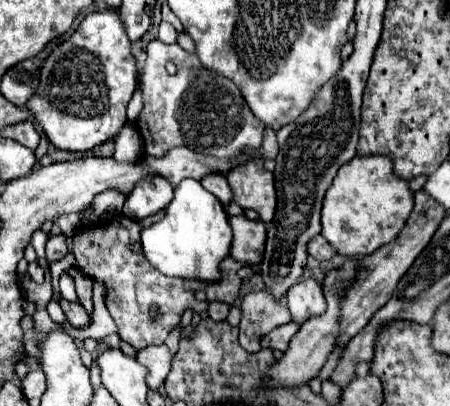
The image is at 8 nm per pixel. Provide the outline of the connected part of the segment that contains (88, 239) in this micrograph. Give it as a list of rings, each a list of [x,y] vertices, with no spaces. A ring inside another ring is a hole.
[[[161,212],[155,216],[149,216],[145,220],[131,220],[123,214],[79,230],[69,240],[65,236],[51,236],[47,240],[47,260],[55,262],[69,254],[69,242],[73,244],[73,256],[75,256],[75,268],[85,272],[87,276],[95,276],[105,286],[105,306],[115,320],[119,334],[123,342],[131,344],[135,350],[143,350],[151,344],[165,342],[169,330],[181,320],[181,314],[185,310],[201,312],[209,306],[209,298],[233,304],[241,290],[241,280],[237,276],[237,270],[241,268],[237,260],[231,256],[223,258],[219,264],[223,278],[217,282],[203,282],[203,280],[179,280],[163,276],[159,270],[155,270],[147,258],[143,256],[139,234],[145,226],[157,222],[161,218]],[[203,290],[207,294],[207,300],[201,302],[195,298],[195,292]],[[151,306],[157,306],[157,314],[151,316]]]

